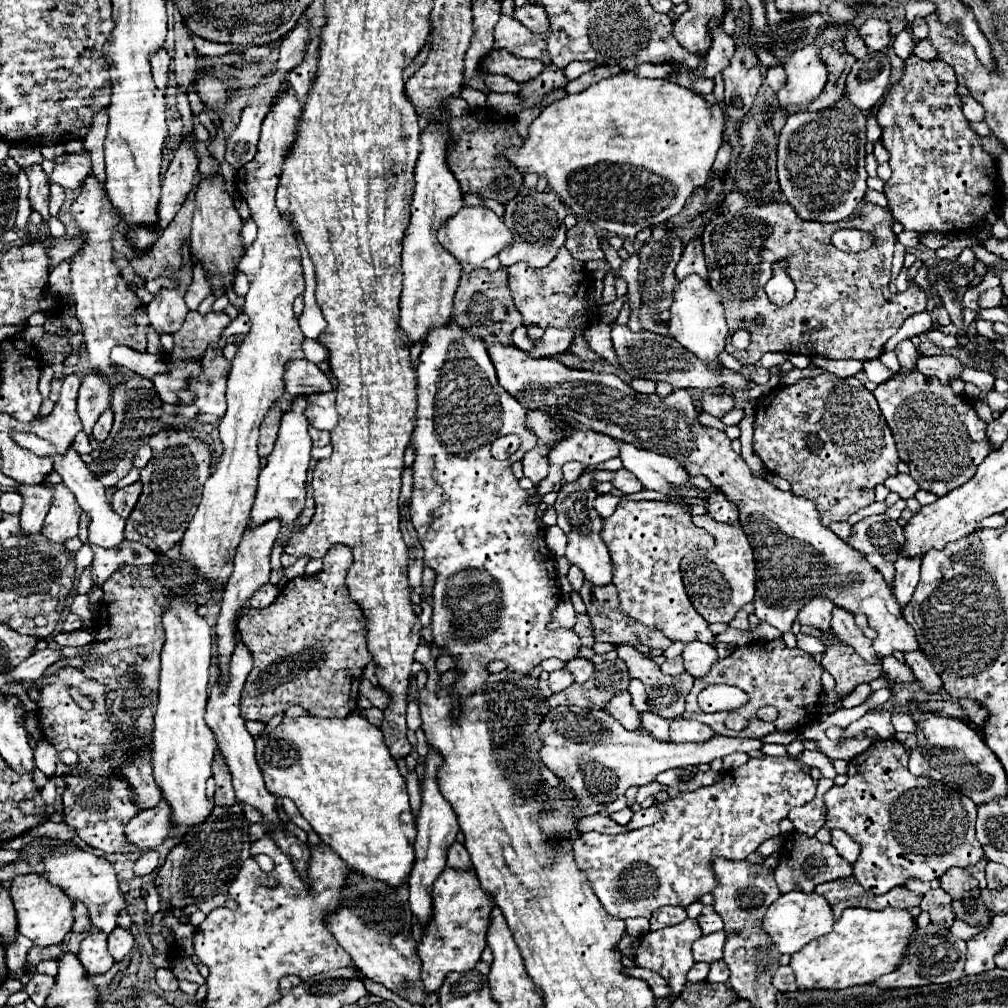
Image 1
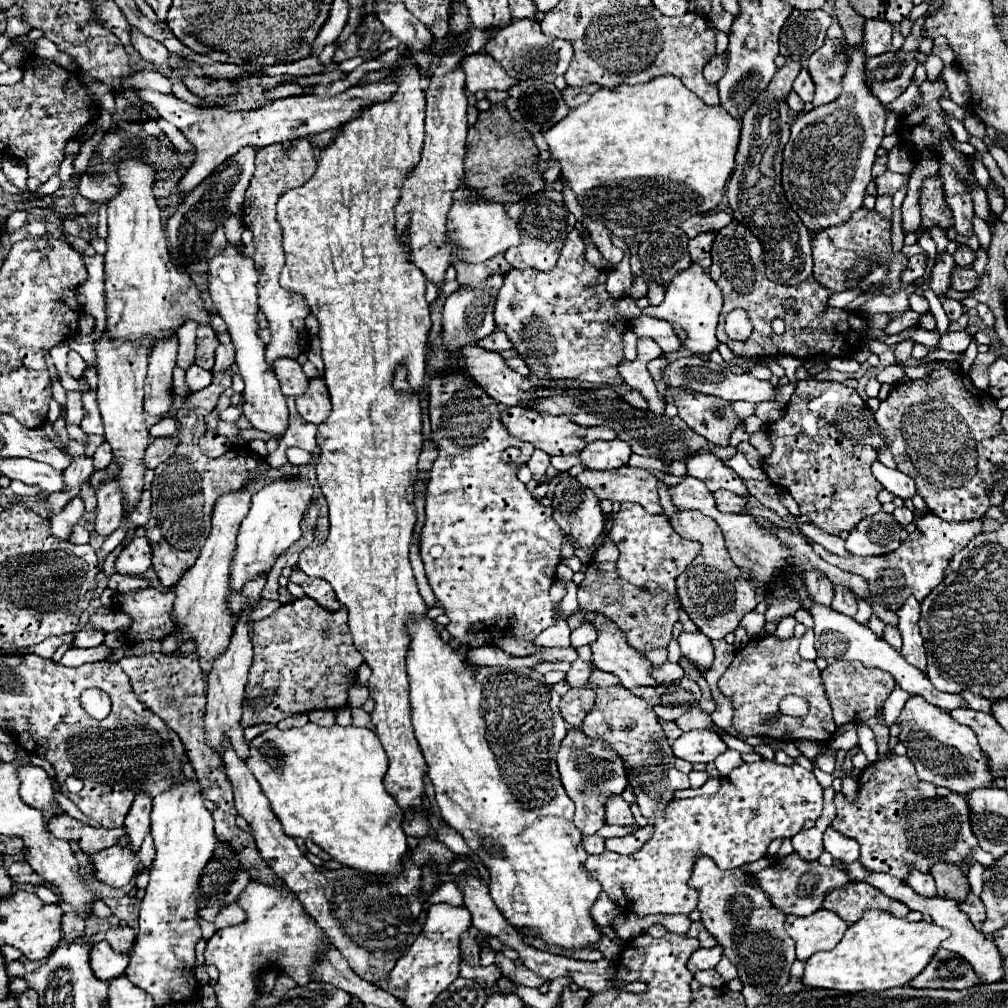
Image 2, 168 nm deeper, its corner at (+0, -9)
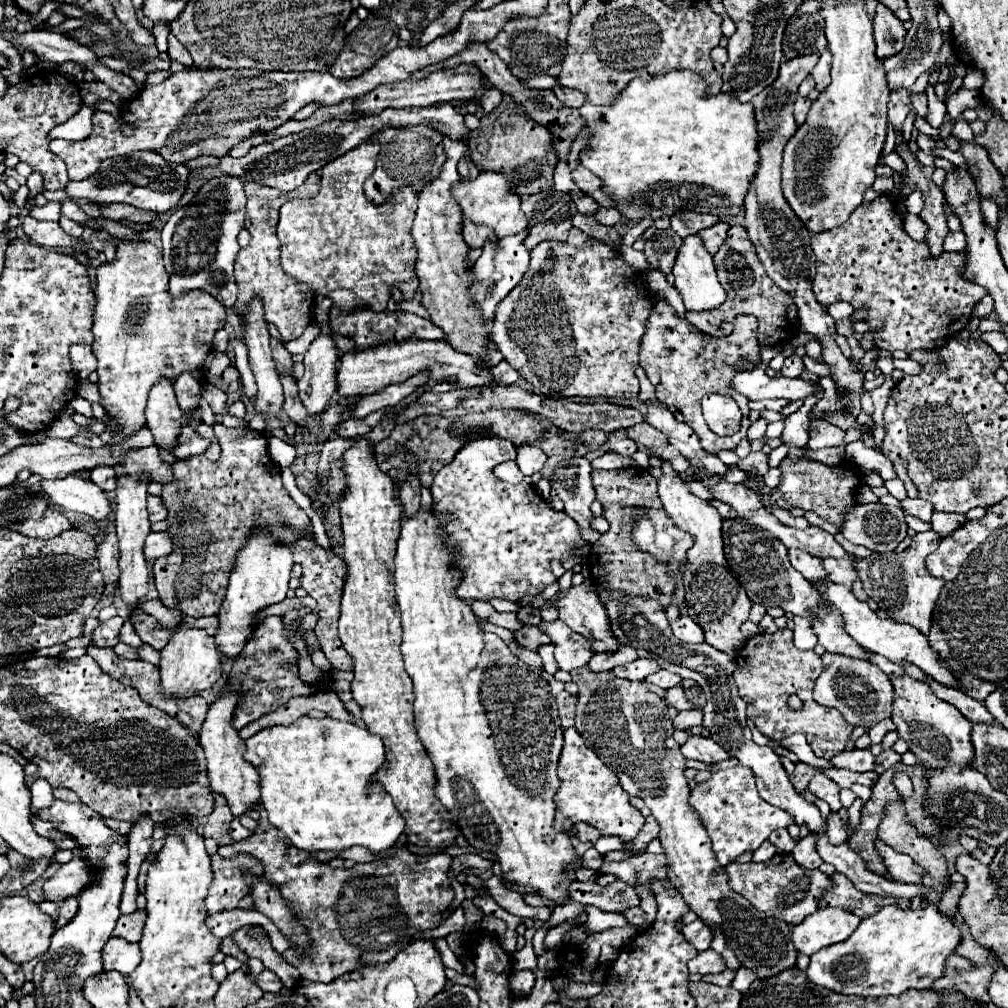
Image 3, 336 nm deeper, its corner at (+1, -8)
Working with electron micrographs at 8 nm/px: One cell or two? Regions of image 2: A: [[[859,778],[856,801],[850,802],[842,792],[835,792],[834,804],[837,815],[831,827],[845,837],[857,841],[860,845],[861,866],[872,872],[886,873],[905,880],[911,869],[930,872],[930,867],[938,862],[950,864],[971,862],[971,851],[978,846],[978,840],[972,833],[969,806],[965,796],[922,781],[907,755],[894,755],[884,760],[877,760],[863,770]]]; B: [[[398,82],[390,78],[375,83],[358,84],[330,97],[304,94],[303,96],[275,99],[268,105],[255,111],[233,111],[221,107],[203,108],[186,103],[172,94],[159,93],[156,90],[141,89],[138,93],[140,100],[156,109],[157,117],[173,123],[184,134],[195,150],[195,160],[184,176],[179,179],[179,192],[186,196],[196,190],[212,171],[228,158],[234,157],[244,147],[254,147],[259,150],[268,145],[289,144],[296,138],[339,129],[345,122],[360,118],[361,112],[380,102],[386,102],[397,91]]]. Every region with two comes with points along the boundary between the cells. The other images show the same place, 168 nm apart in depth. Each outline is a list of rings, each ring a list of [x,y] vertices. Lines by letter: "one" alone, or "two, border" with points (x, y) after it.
A: one
B: one

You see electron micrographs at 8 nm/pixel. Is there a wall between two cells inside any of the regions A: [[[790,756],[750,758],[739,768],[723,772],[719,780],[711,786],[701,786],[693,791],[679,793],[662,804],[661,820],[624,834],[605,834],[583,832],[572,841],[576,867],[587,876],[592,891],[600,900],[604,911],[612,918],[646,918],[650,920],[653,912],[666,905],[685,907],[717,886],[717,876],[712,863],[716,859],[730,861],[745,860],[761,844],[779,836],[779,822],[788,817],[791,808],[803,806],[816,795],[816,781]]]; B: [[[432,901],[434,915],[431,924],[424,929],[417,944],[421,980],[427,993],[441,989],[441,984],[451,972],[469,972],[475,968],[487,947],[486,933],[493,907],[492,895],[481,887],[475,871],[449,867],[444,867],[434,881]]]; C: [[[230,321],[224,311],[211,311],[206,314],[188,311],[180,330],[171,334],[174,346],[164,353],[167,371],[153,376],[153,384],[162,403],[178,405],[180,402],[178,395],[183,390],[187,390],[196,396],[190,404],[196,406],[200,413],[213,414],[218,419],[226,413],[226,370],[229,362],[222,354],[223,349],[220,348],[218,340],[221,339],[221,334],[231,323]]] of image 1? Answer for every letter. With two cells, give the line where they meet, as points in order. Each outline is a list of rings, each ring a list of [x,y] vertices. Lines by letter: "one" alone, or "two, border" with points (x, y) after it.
A: one
B: one
C: one

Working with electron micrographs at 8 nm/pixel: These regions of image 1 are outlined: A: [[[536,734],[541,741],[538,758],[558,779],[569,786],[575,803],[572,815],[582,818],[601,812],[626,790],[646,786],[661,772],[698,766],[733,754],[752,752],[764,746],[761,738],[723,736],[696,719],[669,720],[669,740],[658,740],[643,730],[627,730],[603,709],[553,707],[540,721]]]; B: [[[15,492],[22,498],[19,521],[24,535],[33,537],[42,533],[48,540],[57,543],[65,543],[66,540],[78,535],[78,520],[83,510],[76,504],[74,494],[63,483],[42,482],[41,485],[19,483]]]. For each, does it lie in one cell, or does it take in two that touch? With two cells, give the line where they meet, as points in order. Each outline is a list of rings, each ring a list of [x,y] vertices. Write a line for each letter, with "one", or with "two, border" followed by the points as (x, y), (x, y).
A: two, border (715, 735), (703, 742), (675, 742), (671, 739), (669, 740)
B: two, border (40, 486), (44, 487), (51, 494), (49, 507), (41, 525), (41, 532)

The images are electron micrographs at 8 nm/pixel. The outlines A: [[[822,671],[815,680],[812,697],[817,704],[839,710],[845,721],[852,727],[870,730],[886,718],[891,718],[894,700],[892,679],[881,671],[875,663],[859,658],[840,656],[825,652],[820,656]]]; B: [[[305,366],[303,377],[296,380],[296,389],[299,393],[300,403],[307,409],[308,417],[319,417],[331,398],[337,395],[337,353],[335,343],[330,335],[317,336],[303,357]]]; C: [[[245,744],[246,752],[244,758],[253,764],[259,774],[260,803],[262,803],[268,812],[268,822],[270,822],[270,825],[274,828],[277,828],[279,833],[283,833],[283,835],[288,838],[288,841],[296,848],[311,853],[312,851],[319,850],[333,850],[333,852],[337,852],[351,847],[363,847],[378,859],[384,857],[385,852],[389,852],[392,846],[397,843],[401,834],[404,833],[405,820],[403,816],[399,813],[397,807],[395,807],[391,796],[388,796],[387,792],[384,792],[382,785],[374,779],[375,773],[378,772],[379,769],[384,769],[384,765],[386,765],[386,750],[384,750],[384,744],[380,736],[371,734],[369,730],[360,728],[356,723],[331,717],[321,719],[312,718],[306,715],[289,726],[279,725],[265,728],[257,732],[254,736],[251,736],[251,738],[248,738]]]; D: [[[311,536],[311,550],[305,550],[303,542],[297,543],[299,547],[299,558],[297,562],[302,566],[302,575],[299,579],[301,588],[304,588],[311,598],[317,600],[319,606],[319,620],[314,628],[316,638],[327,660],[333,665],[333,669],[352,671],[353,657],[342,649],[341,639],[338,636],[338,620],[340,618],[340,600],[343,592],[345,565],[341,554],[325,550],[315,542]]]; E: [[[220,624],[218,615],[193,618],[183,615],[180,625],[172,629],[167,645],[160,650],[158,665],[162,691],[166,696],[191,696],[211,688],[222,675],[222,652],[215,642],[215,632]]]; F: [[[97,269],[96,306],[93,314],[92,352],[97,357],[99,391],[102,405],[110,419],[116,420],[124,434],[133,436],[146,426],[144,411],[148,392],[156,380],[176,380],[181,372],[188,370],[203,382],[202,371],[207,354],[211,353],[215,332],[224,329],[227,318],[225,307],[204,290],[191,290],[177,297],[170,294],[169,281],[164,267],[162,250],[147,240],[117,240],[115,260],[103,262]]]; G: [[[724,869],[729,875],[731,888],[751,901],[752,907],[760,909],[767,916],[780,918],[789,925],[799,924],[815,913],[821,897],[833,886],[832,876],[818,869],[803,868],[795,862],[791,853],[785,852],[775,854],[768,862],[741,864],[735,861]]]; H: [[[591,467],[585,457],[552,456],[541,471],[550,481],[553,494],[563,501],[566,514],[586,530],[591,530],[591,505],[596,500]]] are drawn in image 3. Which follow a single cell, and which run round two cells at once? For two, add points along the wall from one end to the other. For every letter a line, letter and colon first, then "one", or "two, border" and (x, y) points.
A: one
B: one
C: one
D: one
E: two, border (180, 625), (191, 624), (198, 626), (213, 636)
F: one
G: one
H: one

